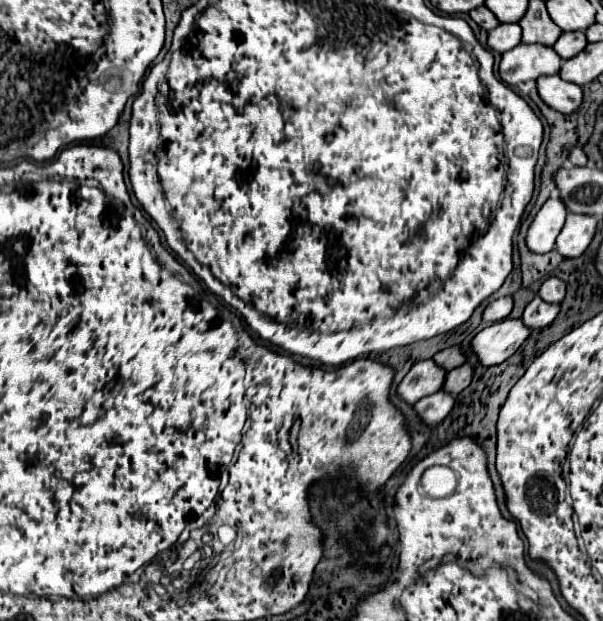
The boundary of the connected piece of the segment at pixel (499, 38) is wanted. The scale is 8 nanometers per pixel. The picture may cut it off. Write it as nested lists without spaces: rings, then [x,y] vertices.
[[[498,24],[492,32],[488,32],[488,46],[500,54],[518,46],[520,40],[522,30],[518,24]]]

